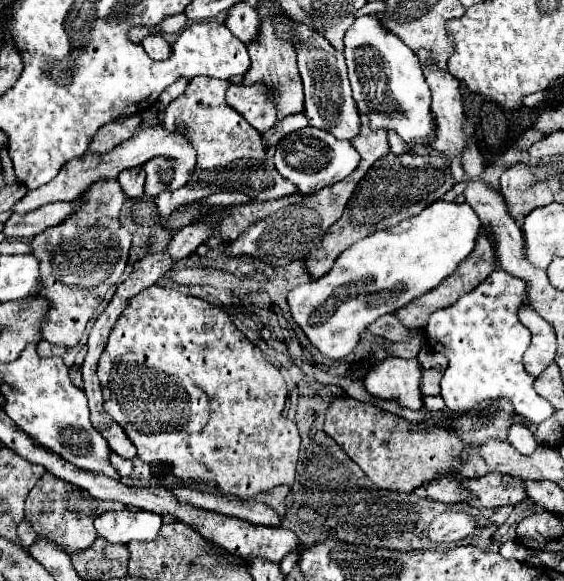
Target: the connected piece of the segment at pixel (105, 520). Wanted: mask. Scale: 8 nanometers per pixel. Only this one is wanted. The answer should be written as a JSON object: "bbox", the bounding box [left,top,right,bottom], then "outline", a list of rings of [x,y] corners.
{"bbox":[95,508,159,544],"outline":[[[133,508],[105,512],[95,520],[97,538],[105,538],[113,544],[127,544],[131,540],[153,540],[159,532],[159,526],[159,514]]]}

